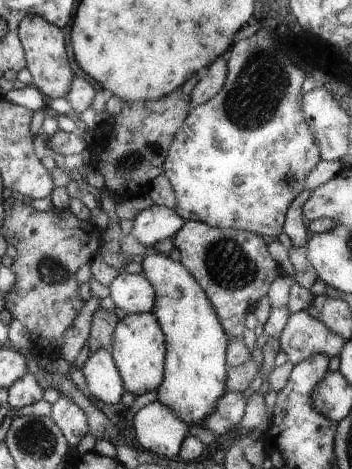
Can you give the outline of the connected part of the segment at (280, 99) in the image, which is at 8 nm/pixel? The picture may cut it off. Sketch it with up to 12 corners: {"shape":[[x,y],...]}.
{"shape":[[270,28],[163,172],[185,221],[283,232],[322,160]]}

